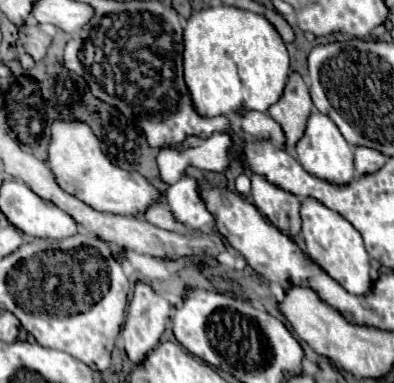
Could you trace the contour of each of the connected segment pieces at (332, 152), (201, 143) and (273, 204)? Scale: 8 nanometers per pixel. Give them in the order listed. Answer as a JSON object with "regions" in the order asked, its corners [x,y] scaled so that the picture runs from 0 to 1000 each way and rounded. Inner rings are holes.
{"regions":[[[[797,287],[787,298],[777,345],[761,360],[761,371],[751,376],[751,397],[756,397],[761,428],[807,465],[822,465],[848,480],[878,480],[898,465],[898,386],[873,366],[873,355],[853,334],[853,324],[832,303],[812,298],[807,287]]],[[[538,350],[528,366],[477,360],[457,386],[416,386],[401,402],[406,465],[416,480],[442,480],[477,433],[563,449],[584,428],[584,381],[579,350]]],[[[635,460],[640,470],[640,522],[665,564],[675,564],[711,606],[746,621],[766,595],[761,569],[761,517],[690,486],[660,460]]]]}

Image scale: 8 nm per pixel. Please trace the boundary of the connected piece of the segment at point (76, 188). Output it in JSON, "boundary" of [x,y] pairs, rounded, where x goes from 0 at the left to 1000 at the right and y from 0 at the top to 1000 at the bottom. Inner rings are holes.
{"boundary":[[[142,308],[127,329],[127,376],[122,376],[122,439],[137,454],[142,480],[234,538],[254,554],[284,554],[284,559],[315,559],[340,564],[365,538],[381,538],[401,517],[401,496],[376,480],[371,465],[360,465],[350,449],[305,444],[294,428],[279,423],[279,413],[264,402],[259,376],[239,339],[208,319],[208,313],[157,313]]]}

